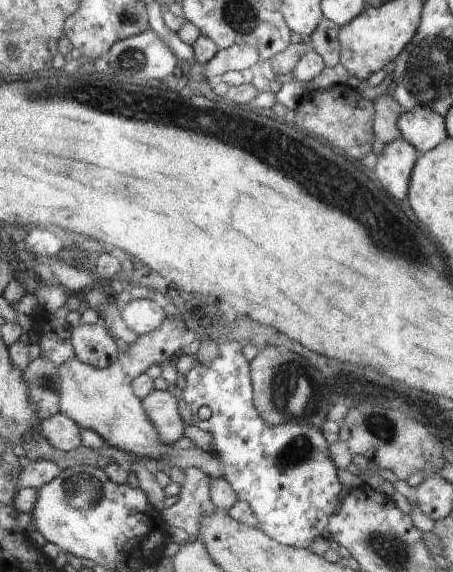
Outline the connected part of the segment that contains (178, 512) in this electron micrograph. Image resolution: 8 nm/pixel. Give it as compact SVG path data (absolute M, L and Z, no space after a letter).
M188 468L184 473L182 487L175 489L178 502L164 509L161 516L169 526L184 529L192 539L197 539L200 536L200 518L217 510L209 498L211 477L200 468Z

